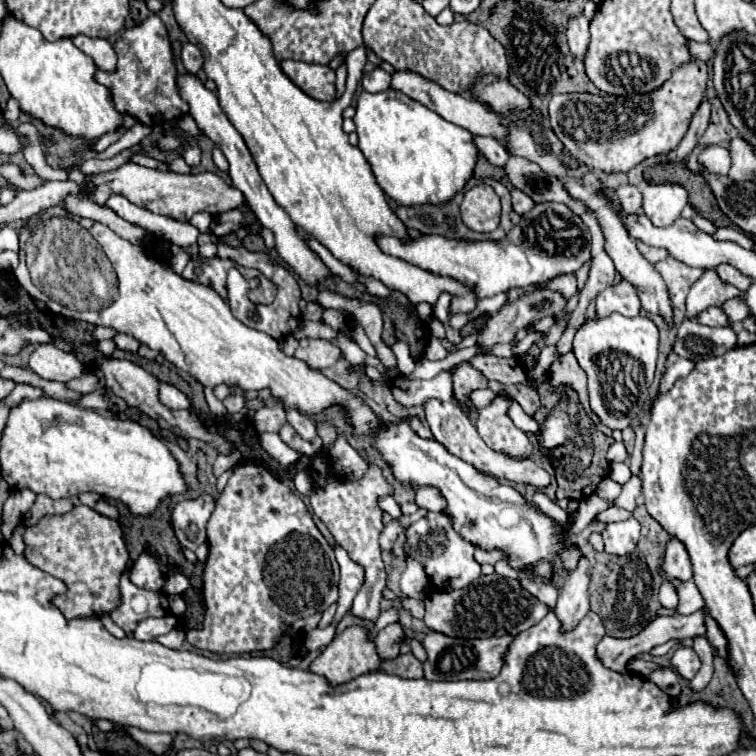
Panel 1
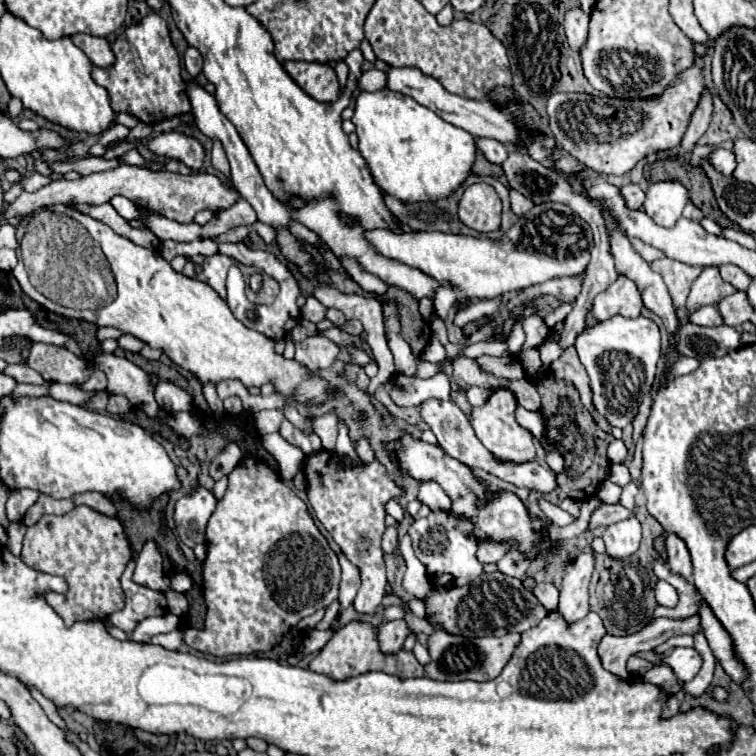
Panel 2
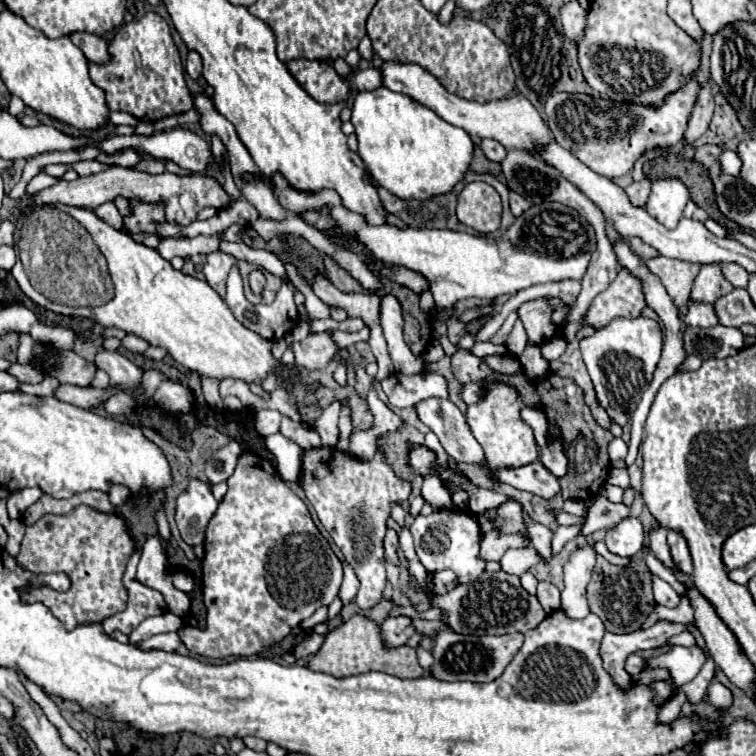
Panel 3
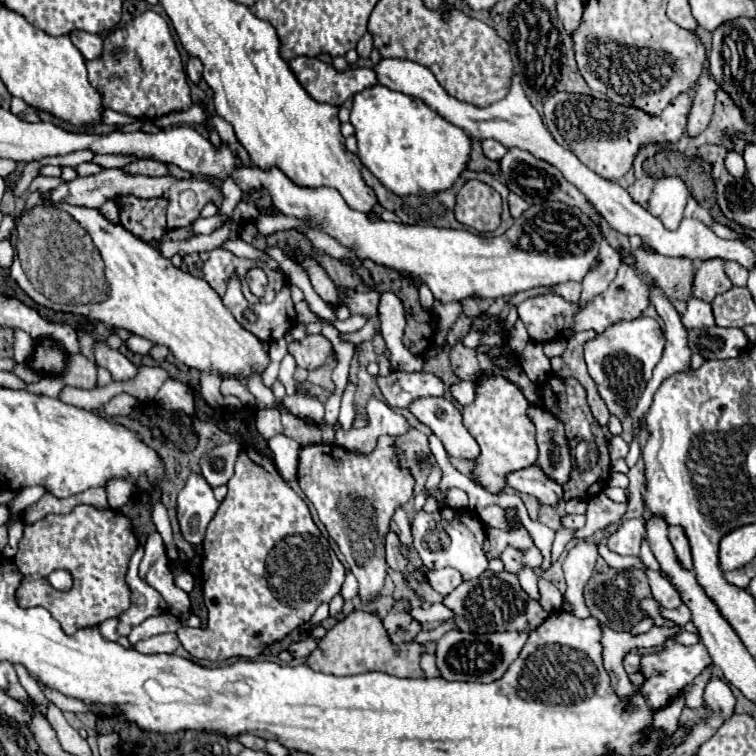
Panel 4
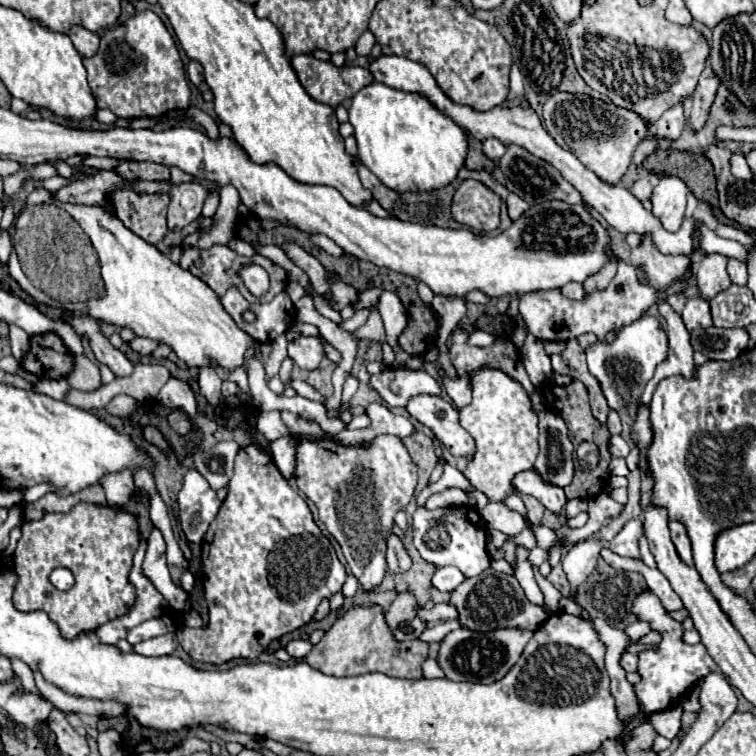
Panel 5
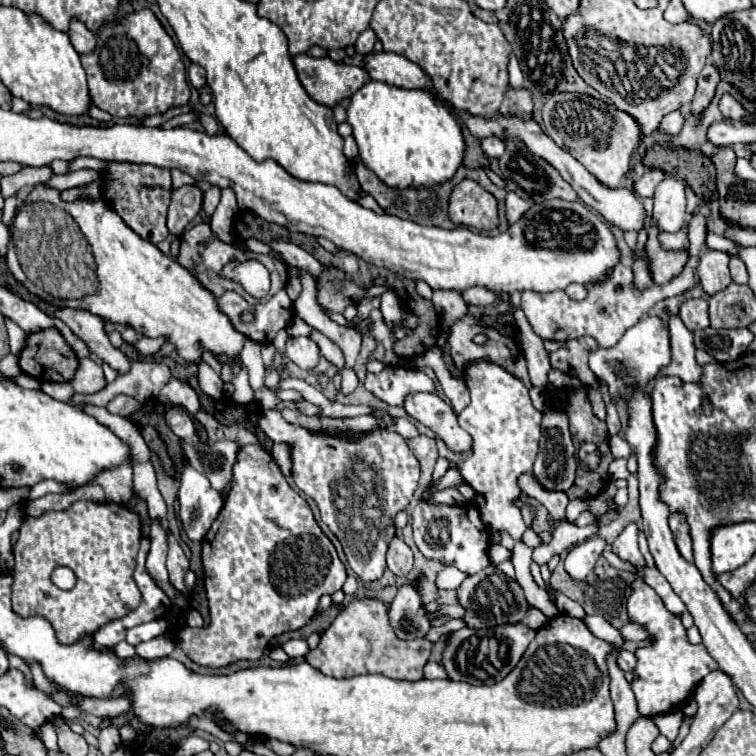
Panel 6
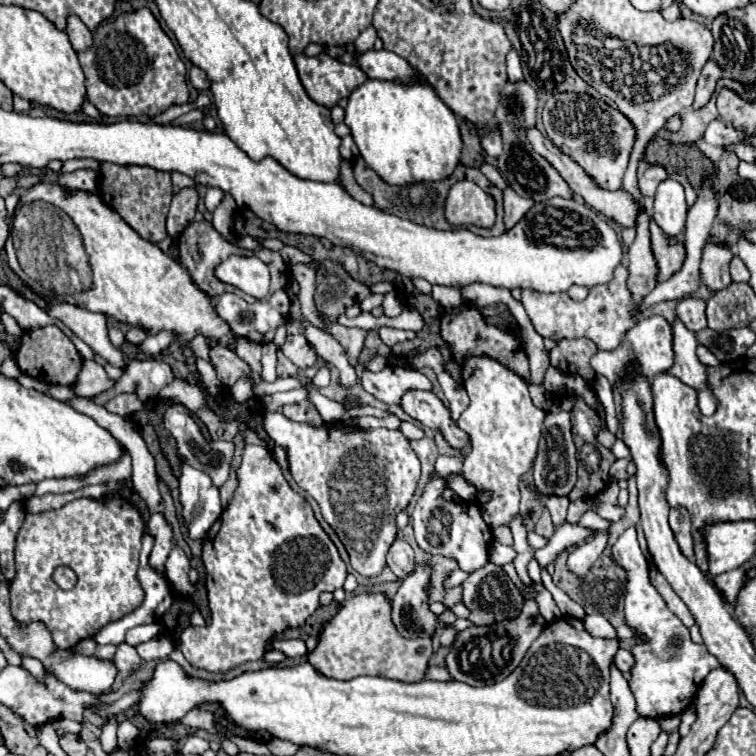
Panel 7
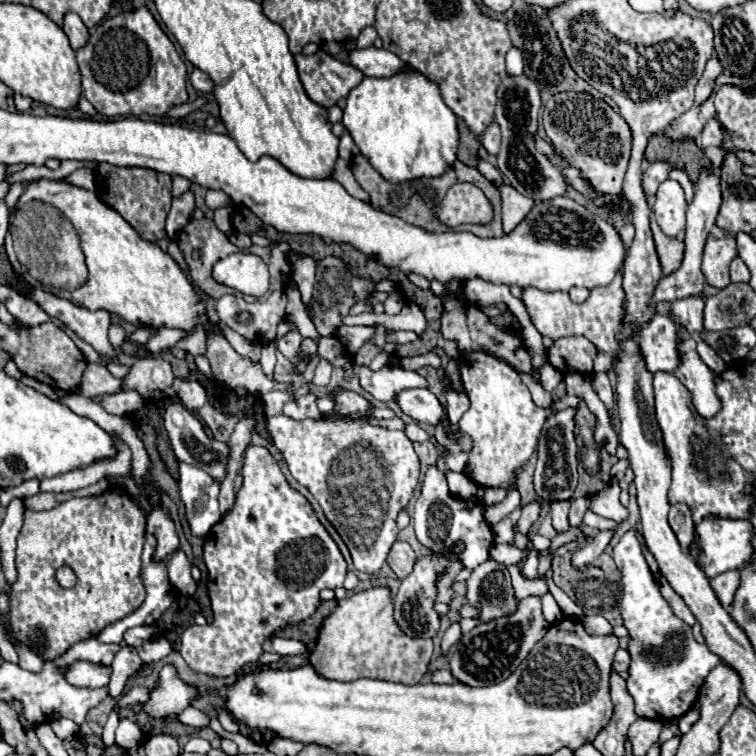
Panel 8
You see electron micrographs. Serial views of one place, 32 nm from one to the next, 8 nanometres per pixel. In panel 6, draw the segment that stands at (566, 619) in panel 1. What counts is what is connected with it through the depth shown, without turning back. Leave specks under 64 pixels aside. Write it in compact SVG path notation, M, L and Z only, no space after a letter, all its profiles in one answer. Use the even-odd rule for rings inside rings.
M594 536L594 538L588 538L586 542L572 547L564 560L566 572L574 580L584 580L592 572L604 546L606 546L606 540L602 536Z

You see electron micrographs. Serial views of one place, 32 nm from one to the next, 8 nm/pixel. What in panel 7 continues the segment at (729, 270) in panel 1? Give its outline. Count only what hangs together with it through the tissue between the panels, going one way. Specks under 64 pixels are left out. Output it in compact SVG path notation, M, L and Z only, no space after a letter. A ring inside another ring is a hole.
M734 256L730 262L730 276L732 282L748 282L748 268L738 256Z

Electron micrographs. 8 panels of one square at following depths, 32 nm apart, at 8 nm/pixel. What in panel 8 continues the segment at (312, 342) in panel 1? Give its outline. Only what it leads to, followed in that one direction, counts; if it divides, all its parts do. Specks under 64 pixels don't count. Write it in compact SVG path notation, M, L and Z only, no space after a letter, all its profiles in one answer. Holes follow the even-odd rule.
M288 332L286 336L276 338L276 340L274 340L274 346L276 346L276 350L280 350L288 360L296 360L298 350L300 350L300 342L302 342L302 336L300 336L300 334Z

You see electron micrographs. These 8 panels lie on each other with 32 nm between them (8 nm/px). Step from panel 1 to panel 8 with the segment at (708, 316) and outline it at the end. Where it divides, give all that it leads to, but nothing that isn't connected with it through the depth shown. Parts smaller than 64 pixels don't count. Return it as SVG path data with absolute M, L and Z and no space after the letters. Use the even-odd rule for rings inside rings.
M700 296L680 298L672 302L672 314L676 316L678 324L682 324L688 332L702 330L702 310L704 310L704 298Z

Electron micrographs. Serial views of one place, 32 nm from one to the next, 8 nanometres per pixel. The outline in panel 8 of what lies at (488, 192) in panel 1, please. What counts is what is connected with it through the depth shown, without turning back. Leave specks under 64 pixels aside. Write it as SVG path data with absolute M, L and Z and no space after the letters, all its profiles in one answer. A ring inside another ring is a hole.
M454 184L444 200L432 208L432 214L440 218L446 226L454 228L464 222L486 224L492 218L492 206L480 188L474 184Z

